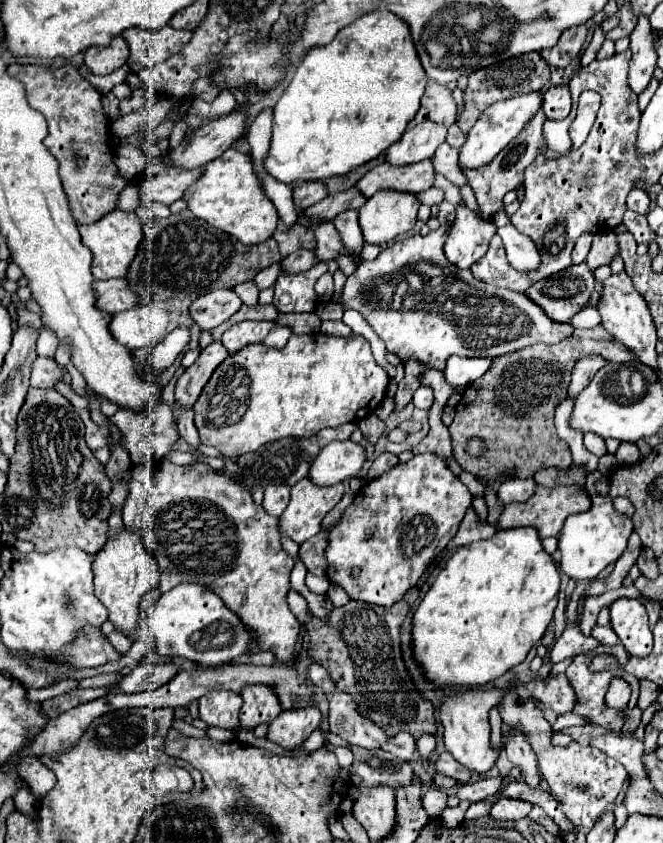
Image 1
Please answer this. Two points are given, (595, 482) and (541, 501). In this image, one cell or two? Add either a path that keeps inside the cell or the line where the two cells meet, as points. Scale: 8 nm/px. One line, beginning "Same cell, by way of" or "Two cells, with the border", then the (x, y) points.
Two cells, with the border (558, 537), (567, 517), (586, 513), (591, 508), (590, 494), (585, 489)

